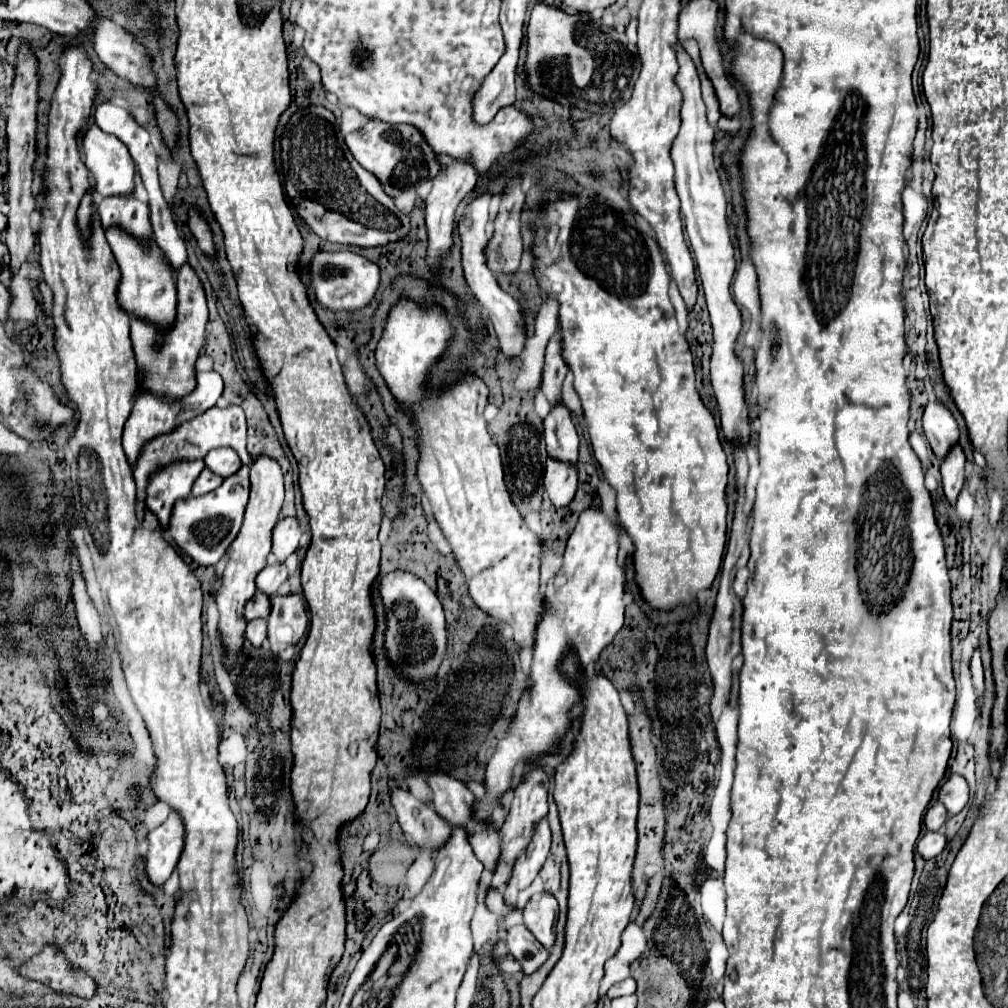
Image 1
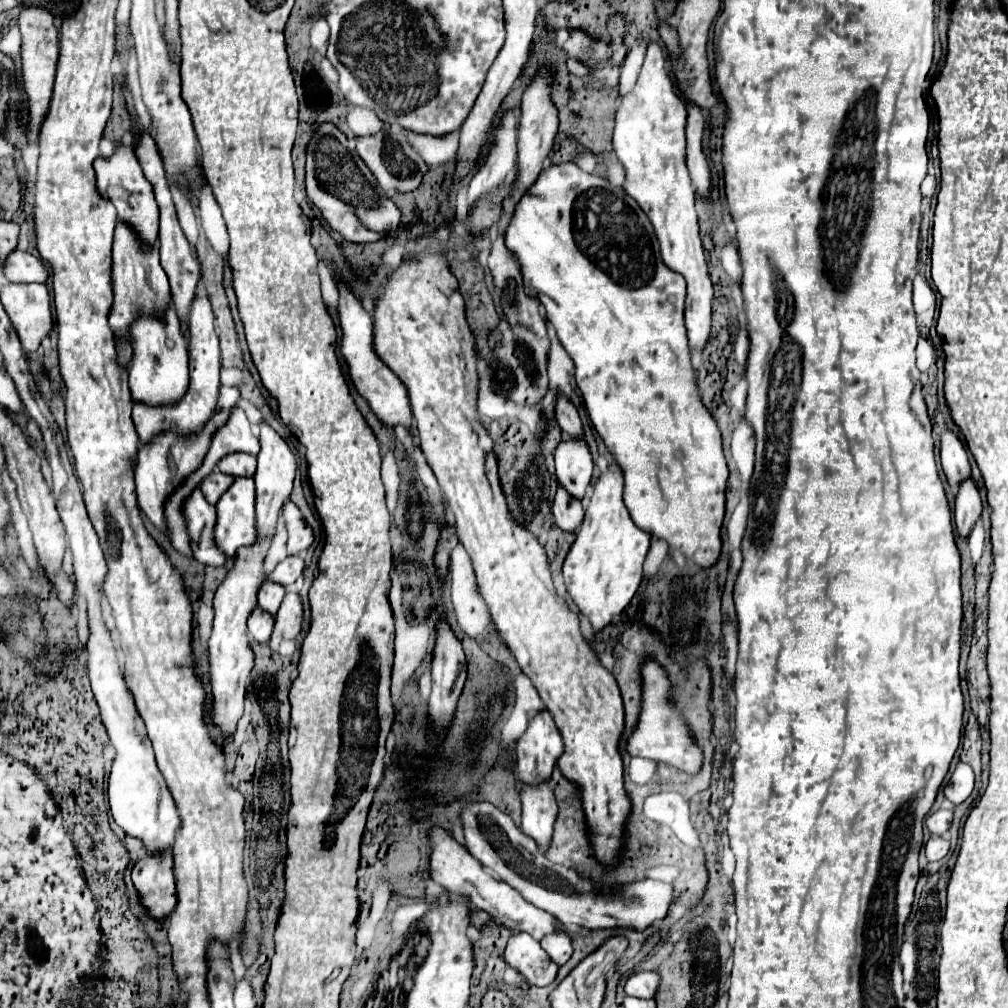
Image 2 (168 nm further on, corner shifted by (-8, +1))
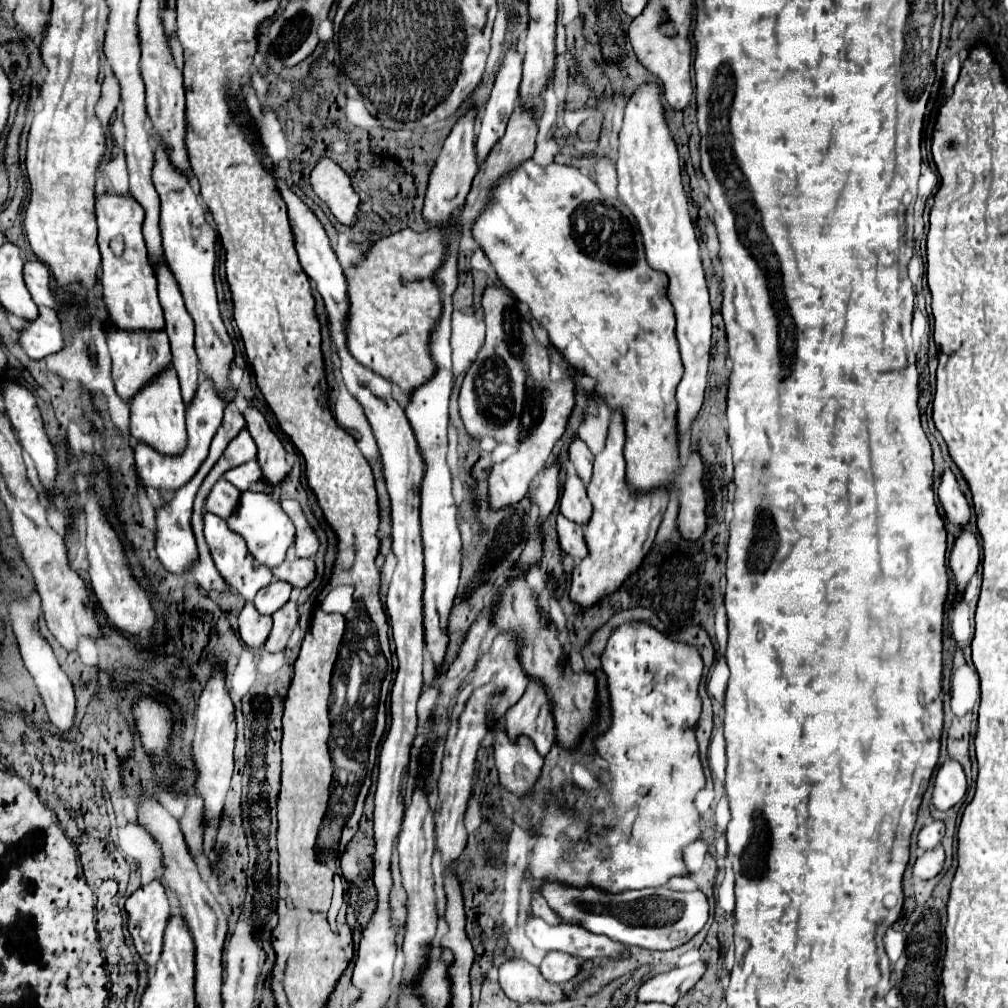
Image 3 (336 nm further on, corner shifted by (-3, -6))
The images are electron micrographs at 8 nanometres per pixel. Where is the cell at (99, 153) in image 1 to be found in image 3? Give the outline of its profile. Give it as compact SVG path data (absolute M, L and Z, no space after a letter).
M105 193L97 197L97 223L99 223L99 249L101 249L101 283L103 283L103 307L113 323L121 331L163 331L163 309L157 297L157 279L149 267L147 247L141 233L143 207L133 197L121 197Z

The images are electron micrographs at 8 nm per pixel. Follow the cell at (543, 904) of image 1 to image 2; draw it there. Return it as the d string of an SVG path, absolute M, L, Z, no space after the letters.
M548 934L540 940L540 944L558 966L568 962L568 958L572 956L572 942L568 934Z

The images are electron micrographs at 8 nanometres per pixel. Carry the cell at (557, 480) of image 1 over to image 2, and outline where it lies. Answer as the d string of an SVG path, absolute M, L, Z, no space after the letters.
M558 486L554 504L552 504L552 514L554 514L554 522L562 530L574 532L582 524L582 518L584 518L582 500L570 498L570 494L566 494L566 490L562 490L562 486Z

